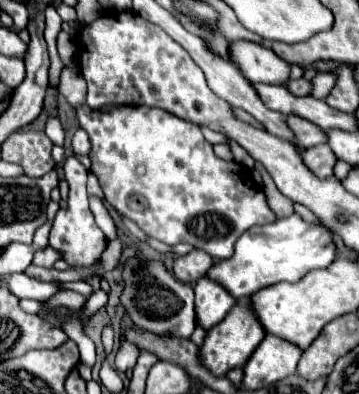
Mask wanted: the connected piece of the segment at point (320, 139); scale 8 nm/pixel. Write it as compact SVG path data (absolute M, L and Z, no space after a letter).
M288 116L288 126L294 130L296 136L296 144L310 148L316 144L324 144L328 136L324 136L324 130L314 126L312 122L300 118L300 116Z

